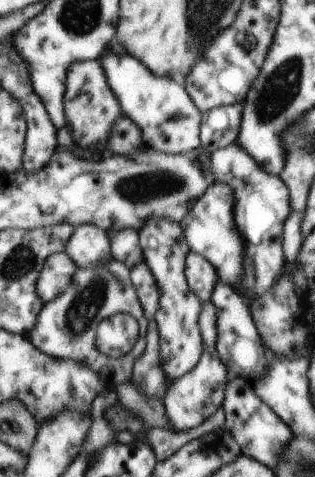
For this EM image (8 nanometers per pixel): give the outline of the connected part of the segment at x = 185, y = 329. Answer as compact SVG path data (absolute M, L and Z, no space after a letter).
M150 219L139 232L144 262L149 266L159 288L159 307L155 314L159 332L159 359L166 380L176 380L198 364L203 351L199 316L203 302L190 290L185 260L191 251L180 223L168 219Z

